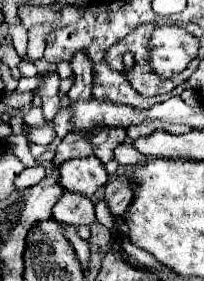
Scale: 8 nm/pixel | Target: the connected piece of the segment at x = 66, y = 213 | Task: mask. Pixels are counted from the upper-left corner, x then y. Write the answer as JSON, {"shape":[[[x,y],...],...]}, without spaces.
{"shape":[[[64,193],[58,203],[52,209],[54,219],[74,225],[74,227],[82,227],[82,225],[92,225],[96,223],[96,215],[94,215],[94,203],[86,197],[74,195],[74,193]]]}

